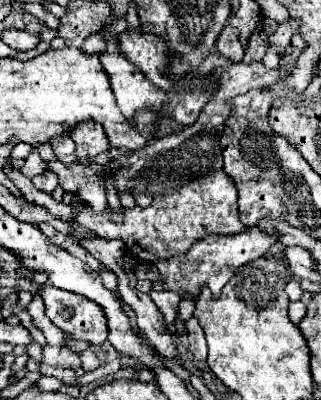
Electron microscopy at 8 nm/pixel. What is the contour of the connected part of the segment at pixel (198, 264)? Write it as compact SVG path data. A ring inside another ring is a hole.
M248 227L244 229L244 233L236 233L232 237L216 237L216 235L208 235L202 241L198 241L190 251L182 253L182 255L174 255L170 259L164 261L156 261L156 267L162 275L164 281L164 289L172 289L176 293L184 295L192 295L196 299L198 291L202 285L212 289L212 295L218 297L222 287L230 281L230 277L234 275L234 271L248 263L254 261L256 257L262 257L268 253L268 249L278 241L278 233L266 233L260 227Z

